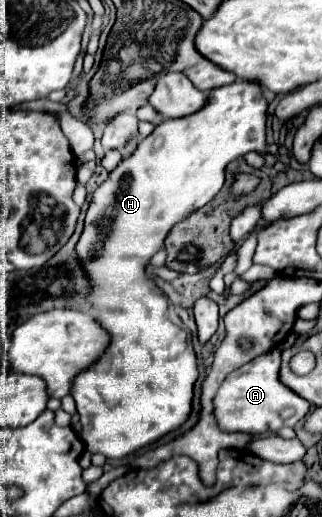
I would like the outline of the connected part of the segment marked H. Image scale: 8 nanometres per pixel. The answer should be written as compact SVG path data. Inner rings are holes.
M235 80L225 88L215 88L211 92L211 100L201 112L161 122L91 194L83 234L75 252L91 284L87 302L93 310L97 310L95 320L109 332L109 346L89 368L71 380L69 392L81 416L81 440L91 454L99 452L107 458L123 458L147 444L153 444L187 420L191 412L193 384L199 376L195 352L189 334L167 318L167 296L163 296L153 280L149 280L147 264L151 256L163 248L169 228L215 198L225 182L225 166L231 160L241 158L251 150L261 154L278 153L280 145L269 145L265 140L265 110L267 102L261 96L261 86L255 82ZM85 236L95 236L97 240L89 242Z

